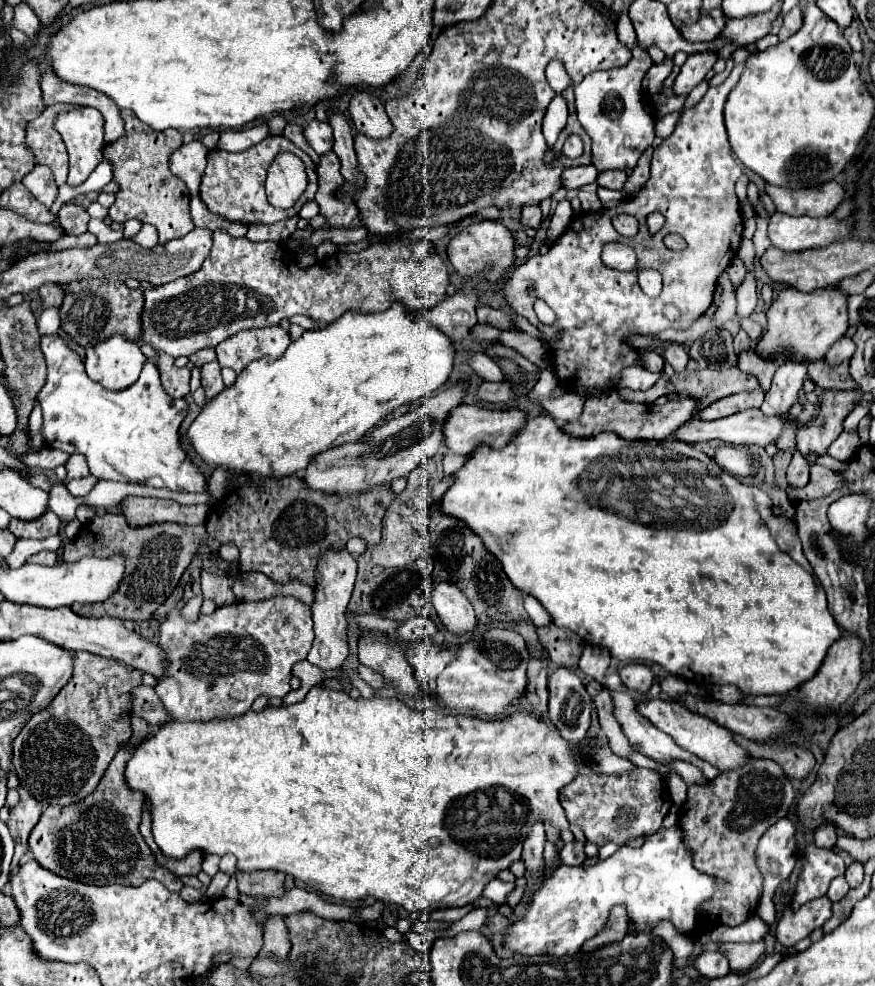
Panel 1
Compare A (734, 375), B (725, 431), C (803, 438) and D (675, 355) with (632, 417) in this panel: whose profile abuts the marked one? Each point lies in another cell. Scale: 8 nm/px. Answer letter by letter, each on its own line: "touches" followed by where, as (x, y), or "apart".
A: touches (630, 401)
B: touches (681, 426)
C: apart
D: apart

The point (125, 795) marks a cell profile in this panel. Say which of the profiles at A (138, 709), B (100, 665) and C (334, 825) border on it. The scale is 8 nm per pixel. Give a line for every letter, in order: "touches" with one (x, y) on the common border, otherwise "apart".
A: apart
B: touches (92, 791)
C: touches (127, 784)

